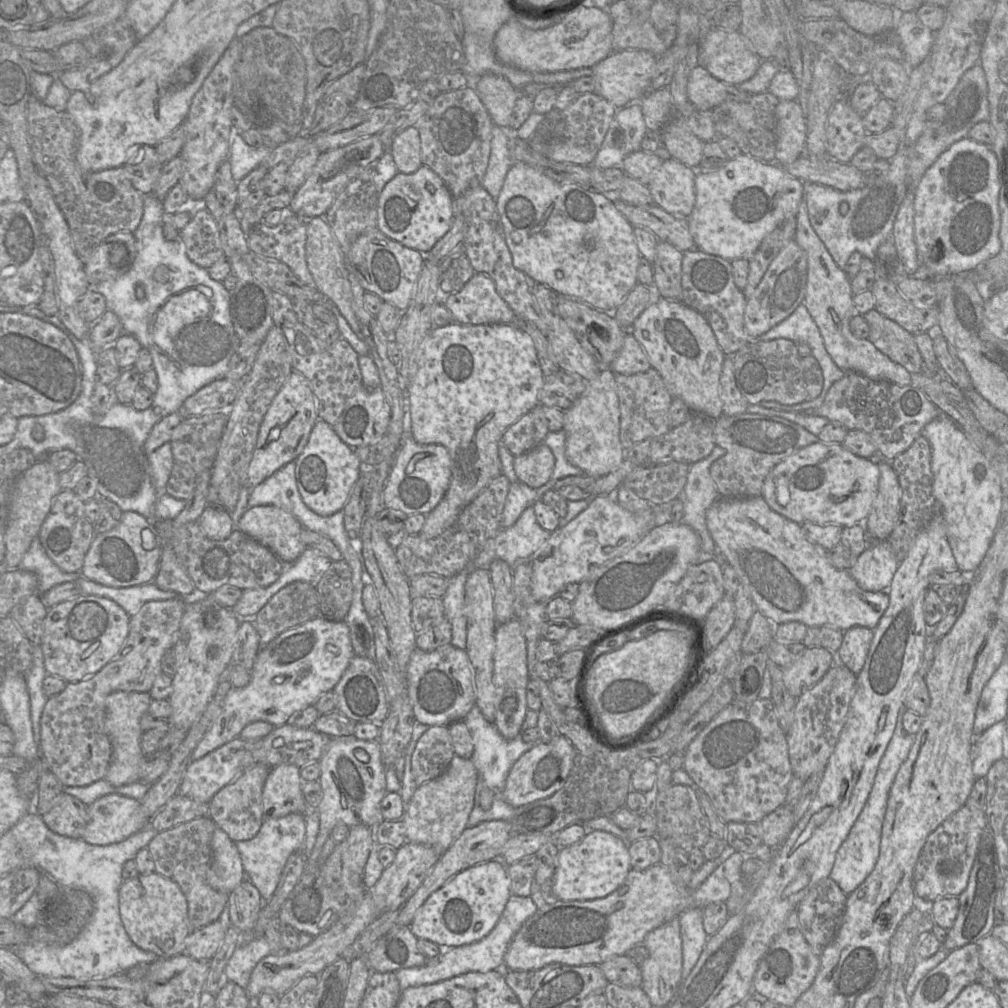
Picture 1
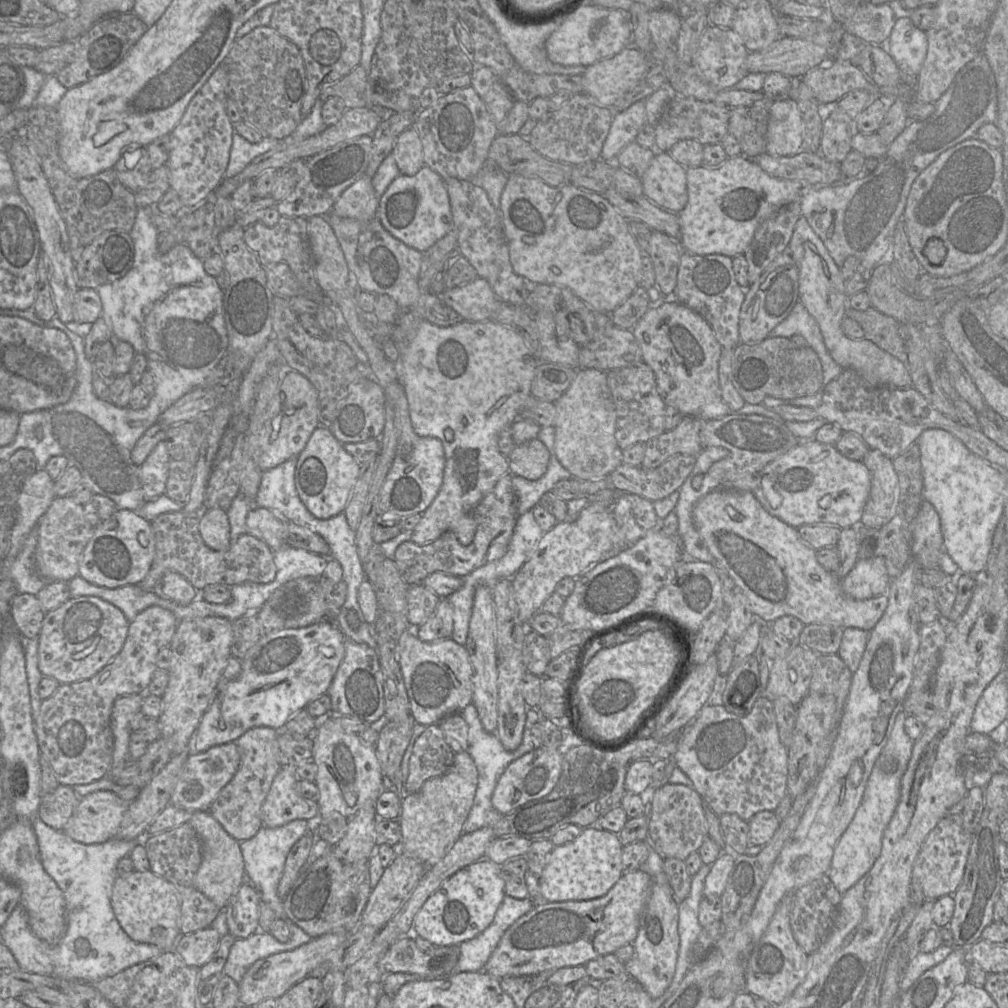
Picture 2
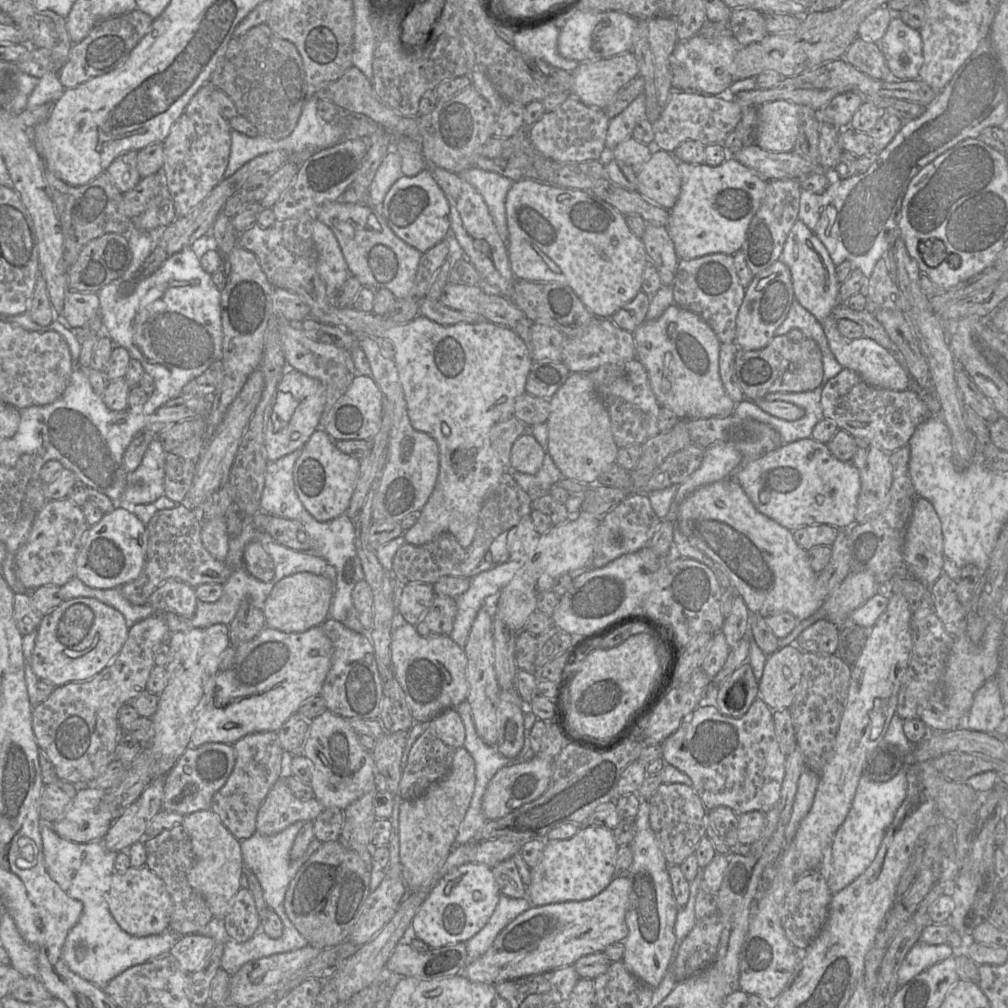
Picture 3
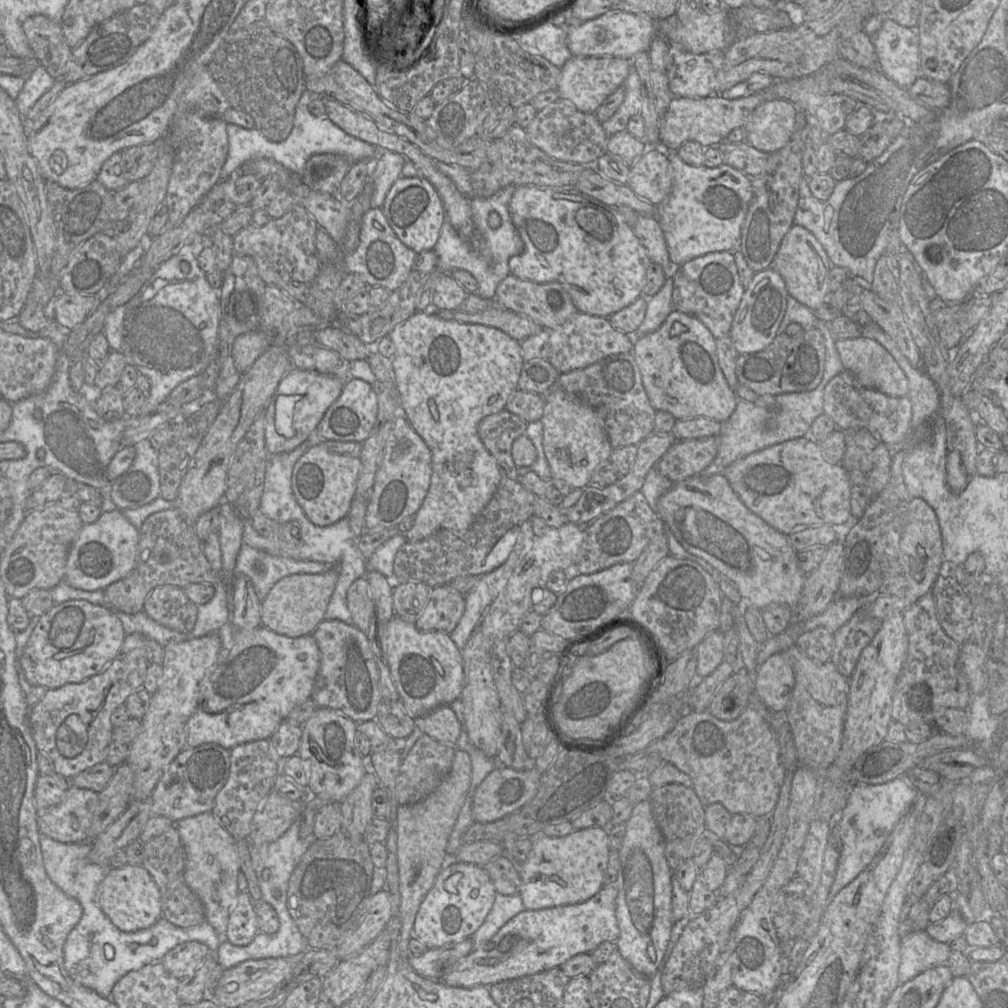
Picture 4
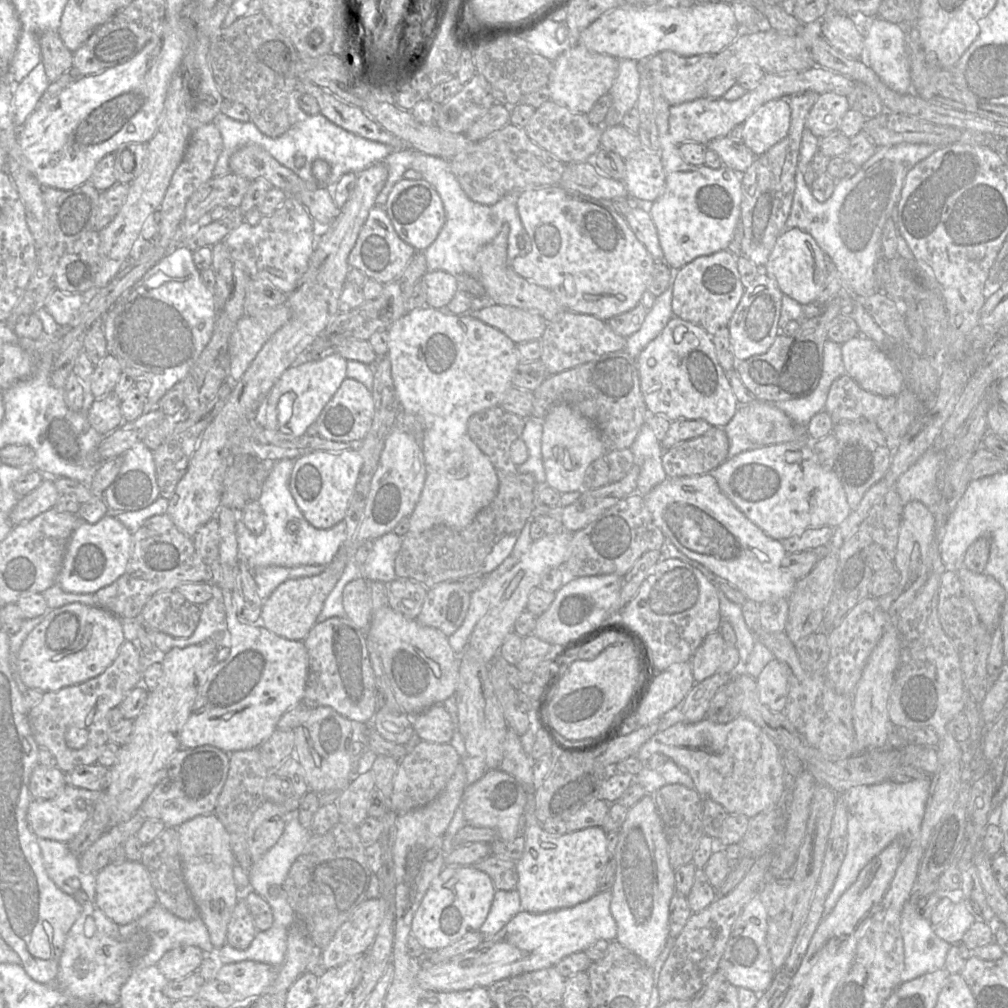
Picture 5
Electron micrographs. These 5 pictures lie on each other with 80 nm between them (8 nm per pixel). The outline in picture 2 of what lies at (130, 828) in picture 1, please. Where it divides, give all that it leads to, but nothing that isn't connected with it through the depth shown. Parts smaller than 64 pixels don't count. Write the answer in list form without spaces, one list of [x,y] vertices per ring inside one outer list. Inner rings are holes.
[[[112,791],[92,792],[80,798],[77,809],[62,831],[73,840],[83,844],[107,842],[117,836],[129,803]]]

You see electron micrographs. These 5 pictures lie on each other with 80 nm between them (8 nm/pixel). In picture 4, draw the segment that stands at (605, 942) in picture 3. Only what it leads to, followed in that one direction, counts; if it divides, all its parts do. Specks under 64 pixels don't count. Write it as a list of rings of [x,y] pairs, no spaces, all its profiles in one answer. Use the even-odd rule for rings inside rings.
[[[616,882],[603,886],[585,902],[540,910],[524,910],[510,919],[484,946],[473,949],[457,962],[441,980],[450,987],[472,988],[491,986],[501,981],[512,980],[559,967],[573,956],[591,953],[602,942],[616,942],[620,929],[616,918]]]

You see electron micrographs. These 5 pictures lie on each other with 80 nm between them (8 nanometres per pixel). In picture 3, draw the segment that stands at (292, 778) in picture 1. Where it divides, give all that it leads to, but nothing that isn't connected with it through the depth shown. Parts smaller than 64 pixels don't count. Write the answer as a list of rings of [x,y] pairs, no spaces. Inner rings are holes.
[[[280,777],[268,792],[256,818],[256,832],[276,835],[298,821],[314,821],[324,806],[314,797],[298,799]]]

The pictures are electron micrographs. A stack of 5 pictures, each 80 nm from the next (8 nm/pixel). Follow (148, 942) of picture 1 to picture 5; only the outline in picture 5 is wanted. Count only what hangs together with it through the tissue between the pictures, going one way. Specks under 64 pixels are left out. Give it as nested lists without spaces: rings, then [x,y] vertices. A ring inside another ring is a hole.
[[[128,860],[120,865],[109,863],[96,874],[95,902],[105,916],[117,925],[127,925],[139,919],[158,903],[145,867],[138,861]]]

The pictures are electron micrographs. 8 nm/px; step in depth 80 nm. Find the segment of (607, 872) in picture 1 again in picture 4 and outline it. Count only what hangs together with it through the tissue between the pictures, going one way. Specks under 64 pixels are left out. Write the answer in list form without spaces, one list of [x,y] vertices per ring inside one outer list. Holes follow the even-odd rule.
[[[608,828],[574,829],[563,837],[537,833],[529,839],[532,841],[532,849],[519,872],[519,895],[526,910],[582,903],[602,889],[610,854]]]

